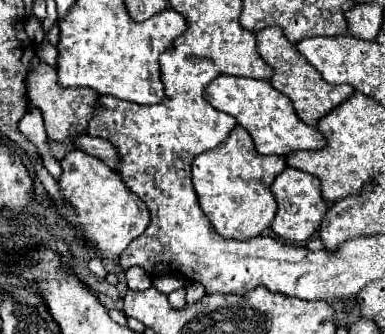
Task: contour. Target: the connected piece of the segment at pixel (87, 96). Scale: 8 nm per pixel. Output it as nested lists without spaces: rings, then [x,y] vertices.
[[[39,63],[39,67],[29,75],[27,81],[29,81],[27,97],[35,107],[43,111],[47,137],[51,141],[65,141],[67,137],[79,137],[87,133],[87,125],[91,121],[91,115],[95,113],[95,103],[99,99],[99,93],[95,93],[95,89],[59,85],[57,69],[47,63]]]

